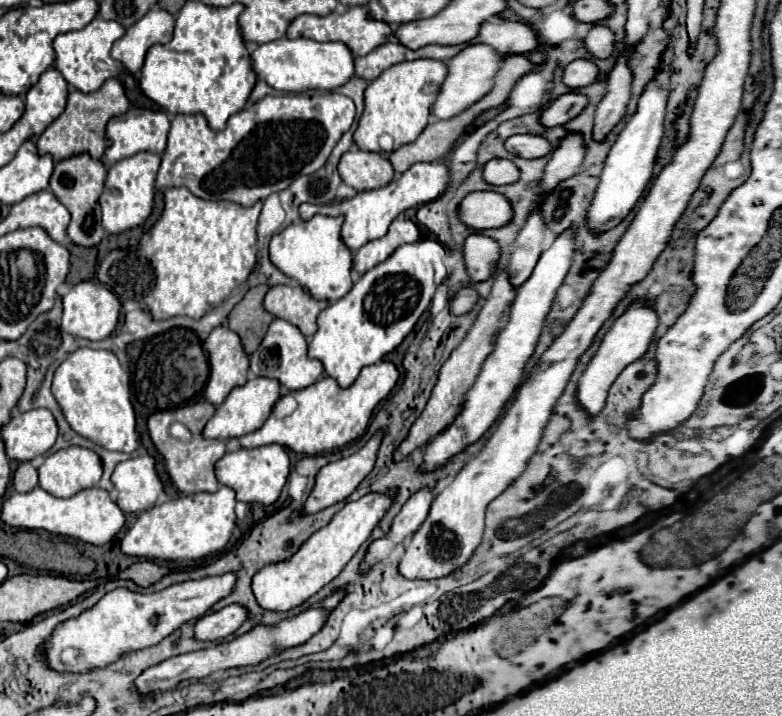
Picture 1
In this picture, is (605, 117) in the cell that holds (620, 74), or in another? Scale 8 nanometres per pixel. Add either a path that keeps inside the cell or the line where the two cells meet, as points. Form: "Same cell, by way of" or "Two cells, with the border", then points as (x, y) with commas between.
Same cell, by way of (613, 97), (604, 116)

